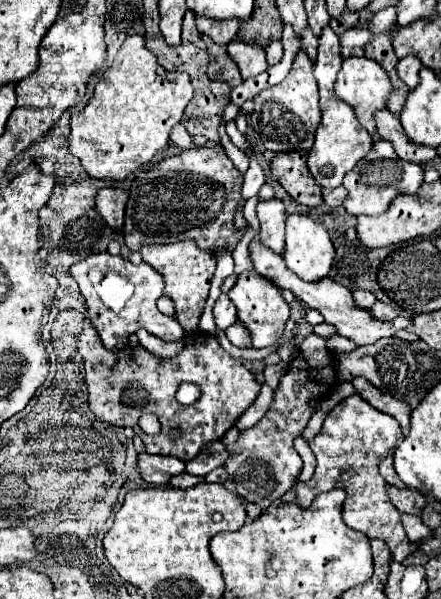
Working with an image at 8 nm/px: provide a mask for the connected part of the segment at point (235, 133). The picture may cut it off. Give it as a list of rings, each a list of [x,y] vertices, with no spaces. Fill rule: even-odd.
[[[235,120],[229,121],[225,125],[226,132],[231,139],[232,143],[241,149],[246,155],[249,154],[248,146],[247,146],[247,141],[243,134],[239,132],[239,130],[236,127]]]

